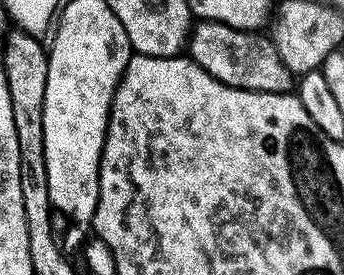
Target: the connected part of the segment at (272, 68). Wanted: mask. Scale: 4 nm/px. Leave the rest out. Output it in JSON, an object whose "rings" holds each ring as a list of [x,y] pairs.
{"rings":[[[201,20],[193,28],[186,49],[192,60],[223,85],[255,93],[293,92],[294,75],[282,61],[282,55],[278,55],[271,36],[263,32],[231,29],[221,21]]]}

